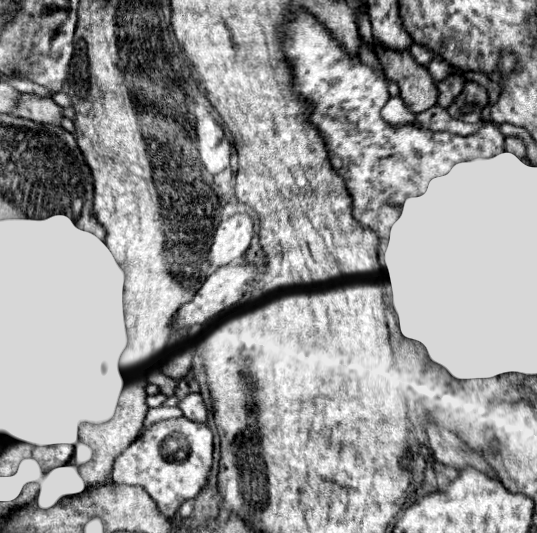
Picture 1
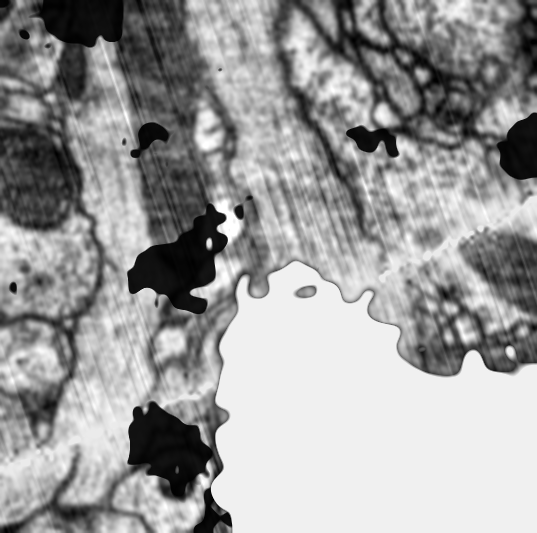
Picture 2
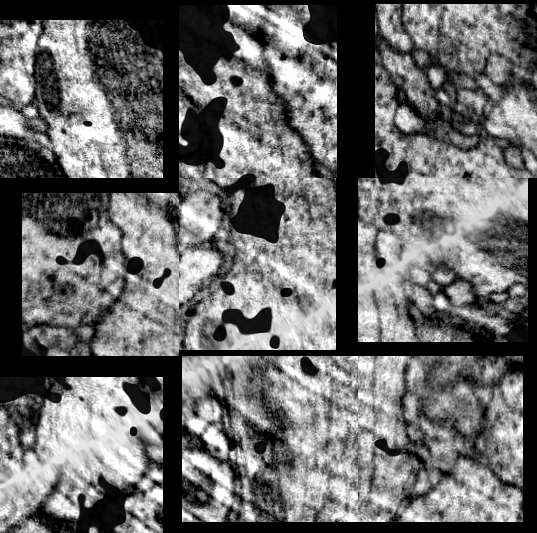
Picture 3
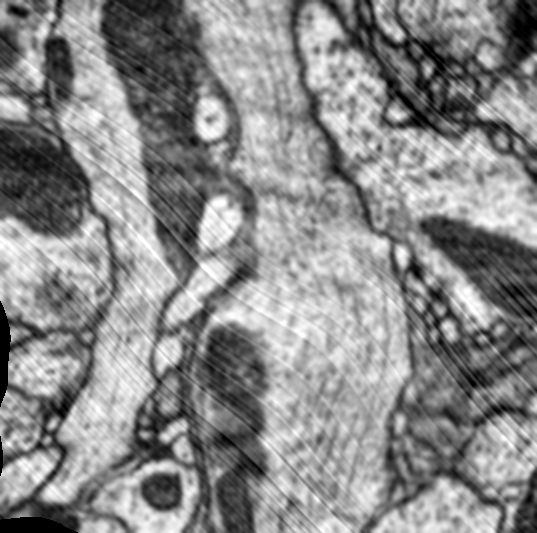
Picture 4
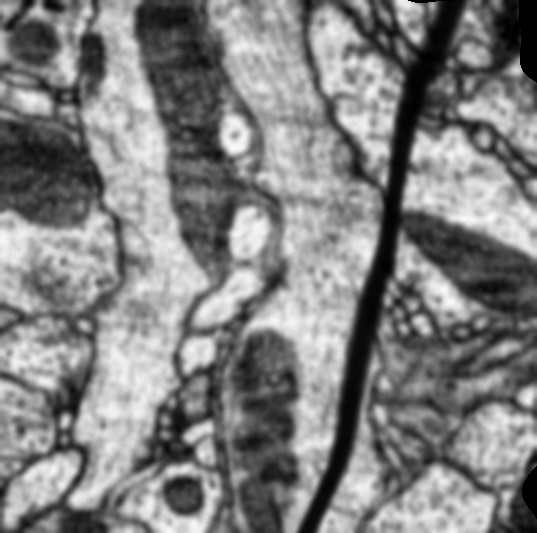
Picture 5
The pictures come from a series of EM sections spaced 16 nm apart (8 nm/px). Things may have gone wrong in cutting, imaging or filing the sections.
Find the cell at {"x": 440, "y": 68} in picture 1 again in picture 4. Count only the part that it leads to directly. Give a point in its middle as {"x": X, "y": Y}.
{"x": 428, "y": 66}

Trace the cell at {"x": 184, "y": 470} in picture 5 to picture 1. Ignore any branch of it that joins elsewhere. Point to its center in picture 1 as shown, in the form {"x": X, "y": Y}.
{"x": 172, "y": 459}

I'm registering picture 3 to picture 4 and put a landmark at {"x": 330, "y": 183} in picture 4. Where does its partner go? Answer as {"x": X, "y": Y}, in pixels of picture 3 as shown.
{"x": 307, "y": 178}

